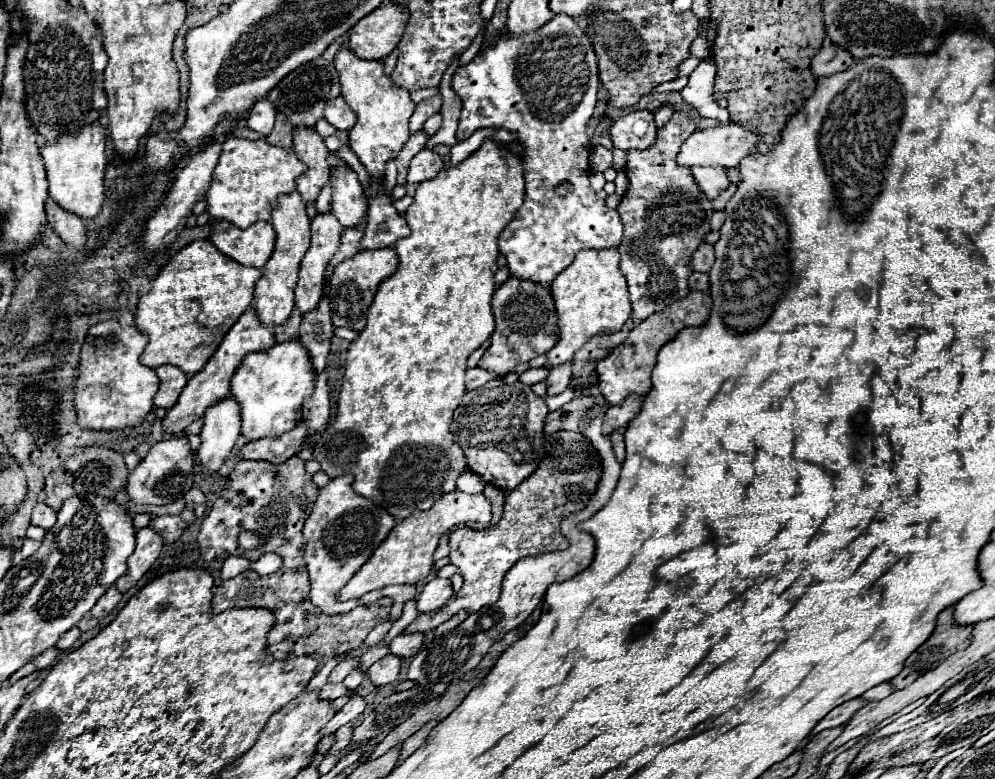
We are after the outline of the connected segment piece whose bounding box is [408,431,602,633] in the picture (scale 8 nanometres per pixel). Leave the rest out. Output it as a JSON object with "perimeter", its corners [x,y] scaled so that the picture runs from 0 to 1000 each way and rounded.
{"perimeter":[[[563,553],[553,558],[549,566],[549,587],[543,592],[541,602],[519,625],[519,630],[509,633],[505,666],[490,679],[460,677],[452,684],[452,718],[462,730],[466,741],[466,754],[438,787],[422,787],[412,802],[410,813],[428,813],[438,807],[462,782],[470,787],[482,784],[494,777],[503,766],[505,743],[509,733],[529,712],[541,712],[549,707],[563,707],[571,702],[571,692],[563,684],[563,669],[577,656],[583,656],[595,633],[599,630],[605,597],[599,576],[585,556]]]}

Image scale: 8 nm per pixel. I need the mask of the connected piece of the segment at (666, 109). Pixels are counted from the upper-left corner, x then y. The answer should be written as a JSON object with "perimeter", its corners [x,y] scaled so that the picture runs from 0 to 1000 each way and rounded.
{"perimeter":[[[665,135],[665,137],[661,137],[661,140],[655,142],[655,145],[657,145],[657,158],[659,159],[659,163],[663,166],[663,163],[667,163],[667,160],[673,155],[677,140],[675,140],[673,135]]]}

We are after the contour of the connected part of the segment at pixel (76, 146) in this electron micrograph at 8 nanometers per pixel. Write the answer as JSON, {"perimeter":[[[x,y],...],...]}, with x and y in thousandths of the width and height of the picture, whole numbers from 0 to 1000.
{"perimeter":[[[96,155],[78,171],[60,173],[56,184],[44,184],[40,196],[46,207],[48,248],[64,268],[80,276],[82,281],[94,281],[105,261],[105,220],[107,220],[107,166]]]}

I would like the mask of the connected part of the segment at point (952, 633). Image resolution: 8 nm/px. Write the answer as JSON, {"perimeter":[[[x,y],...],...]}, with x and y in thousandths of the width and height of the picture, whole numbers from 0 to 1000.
{"perimeter":[[[951,779],[943,789],[943,800],[939,813],[927,825],[909,851],[909,859],[894,874],[901,882],[901,872],[909,872],[909,882],[919,877],[925,866],[945,854],[959,836],[967,836],[975,825],[979,802],[963,802],[959,800],[959,779]]]}

